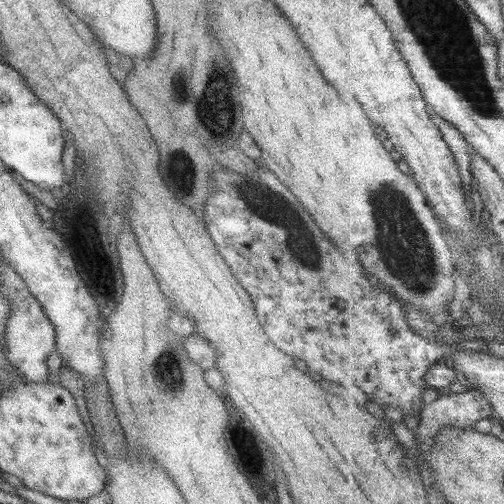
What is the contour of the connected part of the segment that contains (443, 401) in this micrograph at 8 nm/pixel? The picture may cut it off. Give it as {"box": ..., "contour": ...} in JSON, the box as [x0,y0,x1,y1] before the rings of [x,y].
{"box":[415,387,495,448],"contour":[[[474,387],[461,394],[437,397],[425,406],[419,427],[415,432],[416,441],[421,447],[433,448],[435,436],[441,434],[443,426],[475,428],[475,423],[495,415],[494,408],[487,396]]]}

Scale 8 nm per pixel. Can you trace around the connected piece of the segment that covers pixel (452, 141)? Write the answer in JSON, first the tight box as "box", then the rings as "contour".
{"box":[437,119,473,195],"contour":[[[438,119],[437,127],[443,134],[443,140],[447,142],[453,156],[455,156],[455,162],[457,162],[457,168],[459,168],[459,174],[463,178],[463,188],[467,195],[470,194],[470,182],[473,180],[472,173],[468,171],[470,165],[472,147],[468,146],[463,134],[458,131],[450,122],[444,119]]]}

